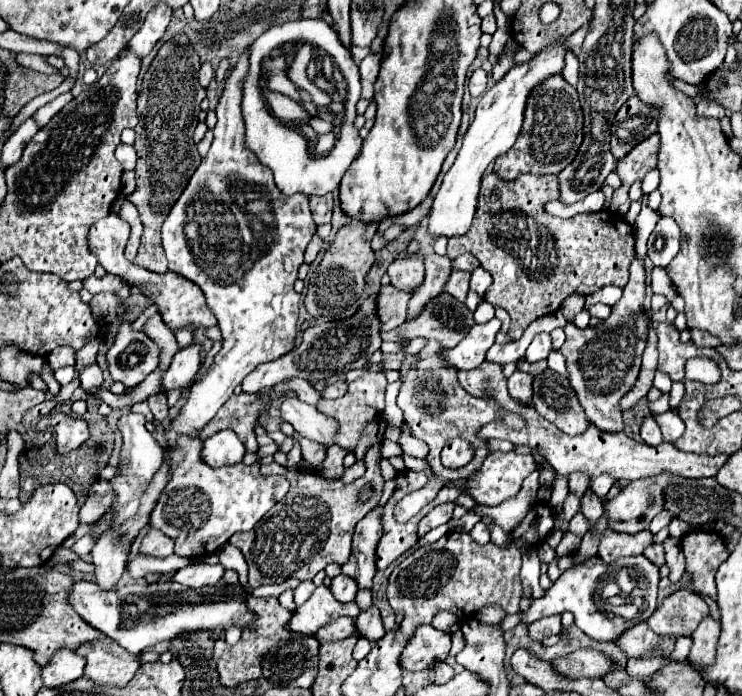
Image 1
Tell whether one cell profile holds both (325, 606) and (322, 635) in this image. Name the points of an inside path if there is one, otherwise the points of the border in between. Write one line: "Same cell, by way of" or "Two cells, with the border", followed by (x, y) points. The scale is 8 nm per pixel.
Two cells, with the border (314, 635), (322, 626), (327, 625), (328, 622), (336, 621), (339, 617), (348, 617), (355, 619)

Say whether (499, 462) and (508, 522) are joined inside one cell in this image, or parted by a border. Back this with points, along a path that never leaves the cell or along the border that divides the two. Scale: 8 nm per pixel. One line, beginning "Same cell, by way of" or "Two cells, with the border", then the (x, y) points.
Two cells, with the border (476, 503), (485, 507), (499, 506), (502, 502), (507, 501), (508, 498), (516, 496), (521, 490), (523, 481), (532, 472), (539, 469)

